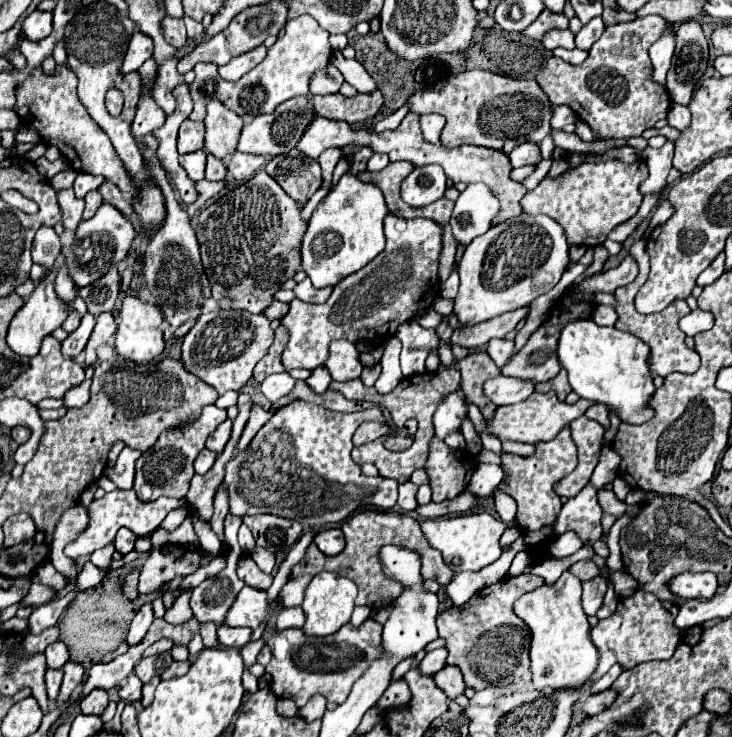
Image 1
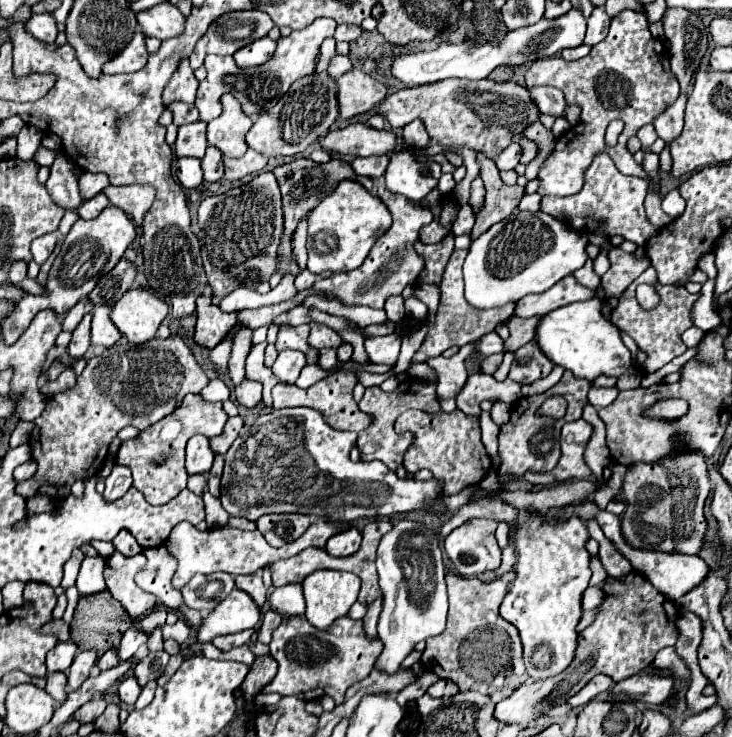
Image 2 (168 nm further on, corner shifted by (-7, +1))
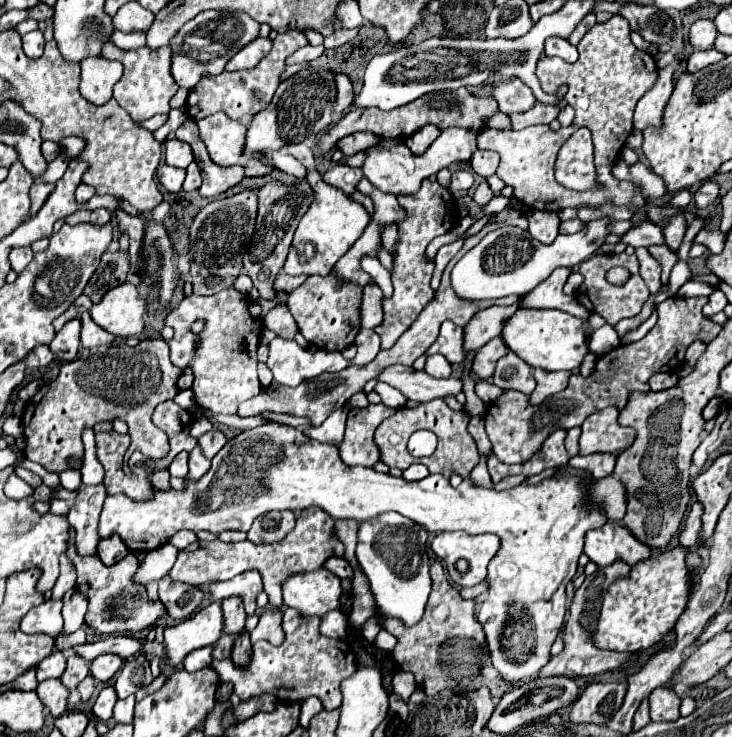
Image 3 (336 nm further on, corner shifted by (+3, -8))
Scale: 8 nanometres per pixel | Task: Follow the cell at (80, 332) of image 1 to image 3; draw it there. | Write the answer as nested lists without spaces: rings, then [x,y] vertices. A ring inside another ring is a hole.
[[[80,319],[68,321],[52,339],[50,349],[60,361],[72,361],[78,355],[80,347]]]

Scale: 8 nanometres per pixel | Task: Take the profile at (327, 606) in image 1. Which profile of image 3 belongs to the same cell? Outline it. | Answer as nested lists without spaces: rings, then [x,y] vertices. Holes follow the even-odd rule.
[[[324,567],[306,573],[294,573],[282,587],[284,605],[302,611],[304,615],[318,615],[338,609],[342,585],[340,579],[328,573]]]

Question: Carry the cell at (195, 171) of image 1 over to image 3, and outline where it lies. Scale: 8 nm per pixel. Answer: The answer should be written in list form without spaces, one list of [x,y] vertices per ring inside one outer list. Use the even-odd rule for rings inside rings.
[[[162,163],[162,165],[156,169],[156,175],[158,175],[158,181],[162,183],[162,187],[164,187],[166,191],[170,191],[170,193],[178,193],[178,191],[182,189],[186,171]]]

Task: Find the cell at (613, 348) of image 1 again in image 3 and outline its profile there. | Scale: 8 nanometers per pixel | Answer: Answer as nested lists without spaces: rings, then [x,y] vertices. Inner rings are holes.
[[[518,309],[504,321],[500,337],[504,345],[522,357],[530,367],[546,371],[576,371],[588,353],[584,321],[556,309]]]

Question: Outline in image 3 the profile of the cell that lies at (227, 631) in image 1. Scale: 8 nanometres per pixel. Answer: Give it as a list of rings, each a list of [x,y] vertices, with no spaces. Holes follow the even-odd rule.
[[[204,647],[204,649],[196,649],[196,651],[188,653],[188,657],[184,657],[184,661],[182,661],[182,667],[188,673],[192,673],[198,669],[210,667],[210,663],[212,663],[212,647]]]

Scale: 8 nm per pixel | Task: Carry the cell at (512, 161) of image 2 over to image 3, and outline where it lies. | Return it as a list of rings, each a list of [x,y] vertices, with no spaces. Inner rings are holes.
[[[476,149],[476,153],[472,153],[470,157],[470,167],[474,173],[482,175],[482,177],[490,177],[496,173],[498,167],[498,153],[496,151],[480,151]]]

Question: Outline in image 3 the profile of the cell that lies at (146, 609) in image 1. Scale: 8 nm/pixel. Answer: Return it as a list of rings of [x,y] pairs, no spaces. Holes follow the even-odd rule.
[[[100,655],[98,659],[92,661],[92,667],[90,667],[90,675],[96,679],[96,681],[110,681],[114,677],[114,673],[120,669],[122,665],[122,659],[118,655]]]

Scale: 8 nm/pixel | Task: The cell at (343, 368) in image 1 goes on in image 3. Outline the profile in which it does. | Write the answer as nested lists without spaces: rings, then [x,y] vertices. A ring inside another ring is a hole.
[[[286,305],[272,307],[272,309],[264,315],[264,325],[266,325],[266,329],[274,331],[276,335],[294,339],[294,333],[296,333],[296,321],[294,321],[294,317],[290,315],[290,311],[288,311]]]

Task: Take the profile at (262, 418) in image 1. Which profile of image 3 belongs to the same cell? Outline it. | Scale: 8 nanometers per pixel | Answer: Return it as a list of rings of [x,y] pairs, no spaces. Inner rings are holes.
[[[228,287],[228,289],[224,289],[216,295],[210,295],[210,297],[188,295],[176,307],[170,305],[166,309],[164,323],[174,329],[174,337],[170,339],[170,361],[180,369],[190,367],[194,371],[192,391],[194,391],[196,403],[204,409],[214,411],[214,413],[236,415],[240,401],[252,399],[260,393],[260,381],[258,381],[258,371],[256,371],[258,369],[256,349],[258,349],[258,335],[260,335],[260,329],[262,329],[262,321],[260,321],[260,317],[252,317],[248,307],[250,307],[248,295],[236,291],[234,287]],[[194,321],[206,323],[200,333],[190,331]]]

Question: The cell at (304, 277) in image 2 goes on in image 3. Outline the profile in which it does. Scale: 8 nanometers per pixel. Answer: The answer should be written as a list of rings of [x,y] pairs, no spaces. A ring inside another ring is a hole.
[[[280,271],[280,275],[278,275],[276,281],[274,281],[274,289],[276,289],[276,291],[284,291],[284,293],[292,293],[298,285],[304,283],[304,279],[306,279],[306,275],[296,275],[296,277],[292,277],[292,275],[286,275],[284,271]]]

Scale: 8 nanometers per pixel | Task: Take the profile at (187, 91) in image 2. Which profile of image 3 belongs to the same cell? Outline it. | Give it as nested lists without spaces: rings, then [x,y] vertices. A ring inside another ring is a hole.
[[[104,41],[100,55],[106,59],[118,59],[124,65],[124,75],[114,85],[114,99],[134,121],[146,121],[152,115],[170,113],[168,103],[178,91],[178,85],[170,73],[170,47],[140,47],[136,51],[124,51],[118,49],[112,41]]]

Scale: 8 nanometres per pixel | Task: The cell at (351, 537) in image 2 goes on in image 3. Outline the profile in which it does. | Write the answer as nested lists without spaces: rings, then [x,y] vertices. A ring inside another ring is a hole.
[[[330,557],[326,563],[324,563],[324,569],[332,571],[334,575],[338,575],[340,579],[352,579],[354,577],[354,569],[350,567],[350,563],[346,559],[340,559],[340,557]]]

